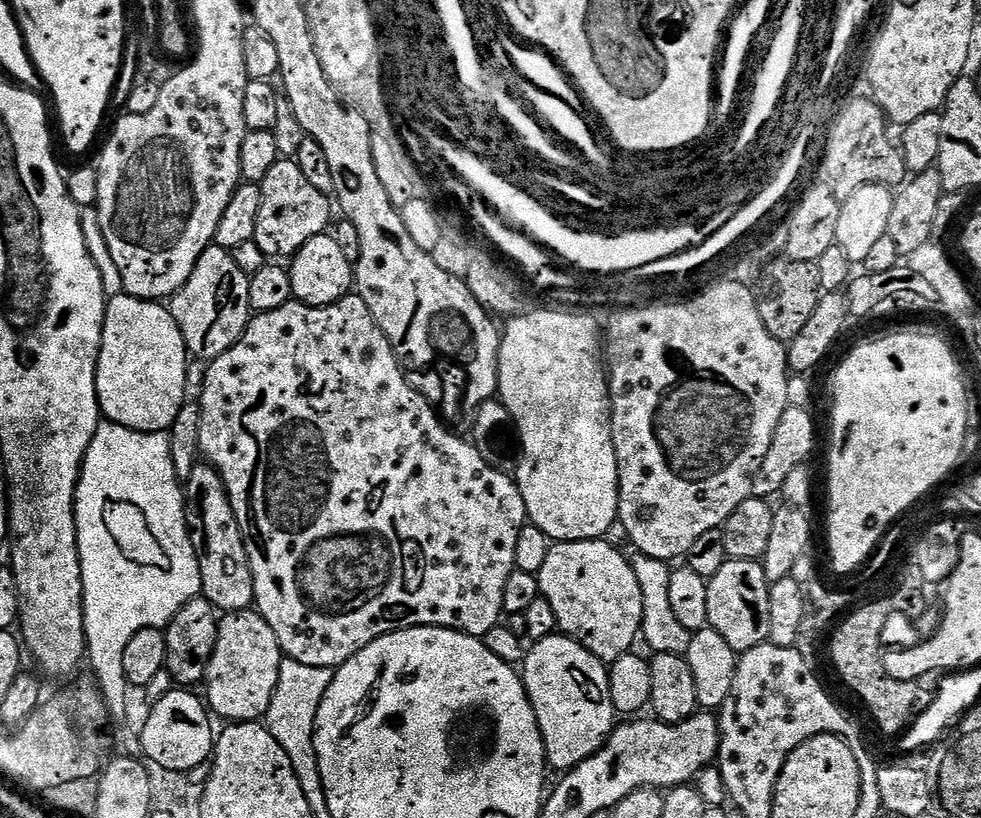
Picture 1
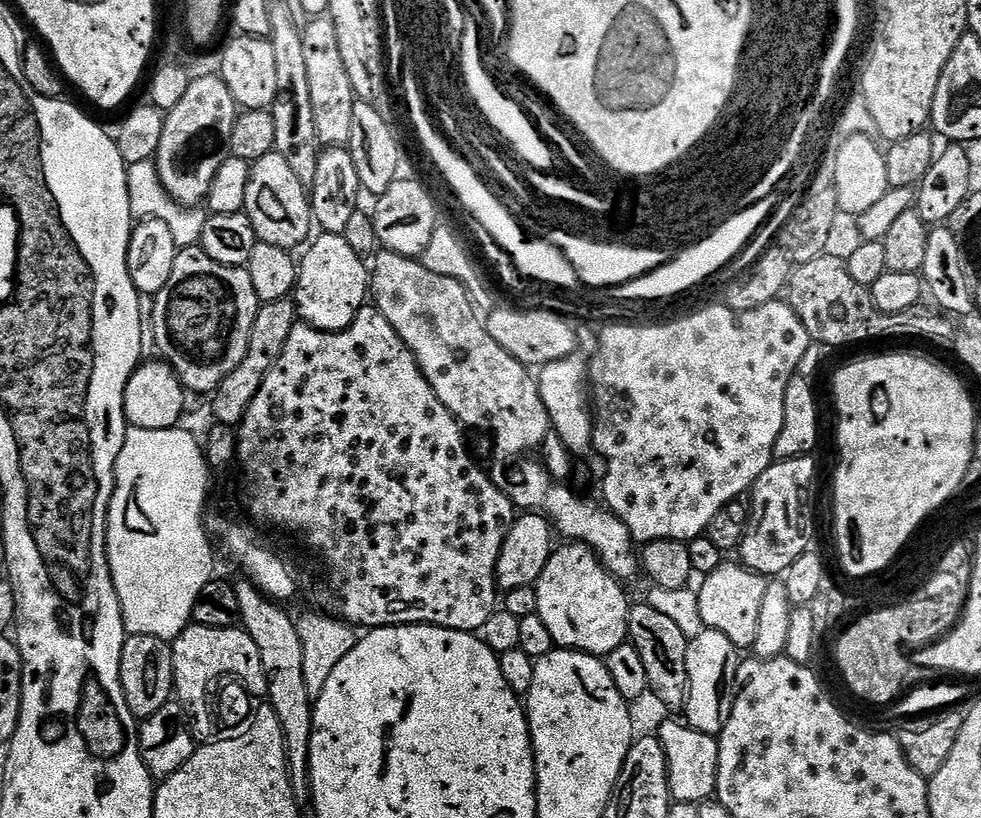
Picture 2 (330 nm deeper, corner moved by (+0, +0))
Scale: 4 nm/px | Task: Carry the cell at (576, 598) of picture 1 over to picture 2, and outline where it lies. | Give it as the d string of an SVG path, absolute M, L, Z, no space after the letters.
M585 544L561 545L553 551L534 585L538 594L536 615L546 622L557 649L606 658L628 640L630 599L624 593L625 585L604 569L596 553Z

